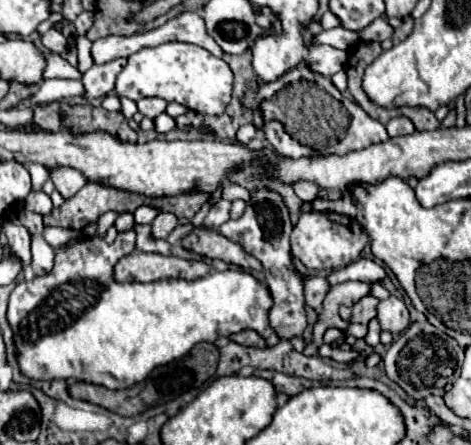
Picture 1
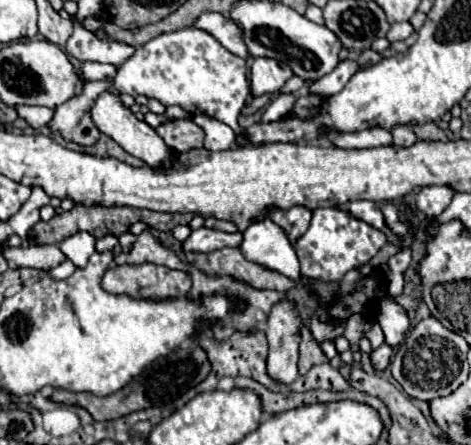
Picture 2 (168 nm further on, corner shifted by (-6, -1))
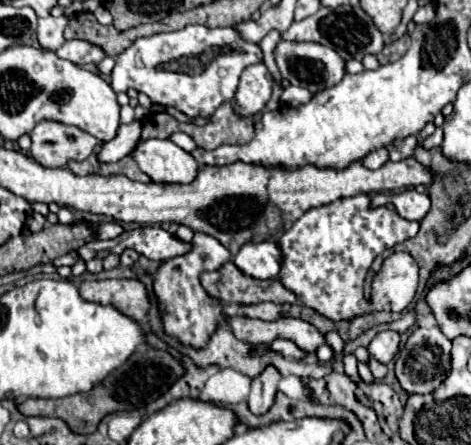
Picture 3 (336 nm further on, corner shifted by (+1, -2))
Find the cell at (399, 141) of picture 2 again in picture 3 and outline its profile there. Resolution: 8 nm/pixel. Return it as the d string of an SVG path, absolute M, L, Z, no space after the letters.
M416 135L390 143L390 145L386 147L388 153L390 153L390 161L402 161L402 159L414 157L414 149L416 149L416 145L418 145L418 137L416 137Z

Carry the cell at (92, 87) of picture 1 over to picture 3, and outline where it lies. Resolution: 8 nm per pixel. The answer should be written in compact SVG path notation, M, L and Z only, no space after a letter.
M56 121L38 123L30 139L30 157L44 167L68 167L68 161L84 161L100 143L90 133Z

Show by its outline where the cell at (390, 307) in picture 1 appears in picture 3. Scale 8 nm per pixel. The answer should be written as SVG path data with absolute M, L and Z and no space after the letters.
M382 331L372 339L368 351L376 361L388 365L398 353L398 345L400 345L400 335L396 331Z

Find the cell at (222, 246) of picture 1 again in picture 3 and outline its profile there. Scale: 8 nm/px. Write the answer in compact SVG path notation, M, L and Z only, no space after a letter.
M230 261L218 271L206 271L200 275L206 293L222 303L230 305L256 305L264 301L272 303L296 303L296 295L288 291L278 279L252 279L238 271Z

